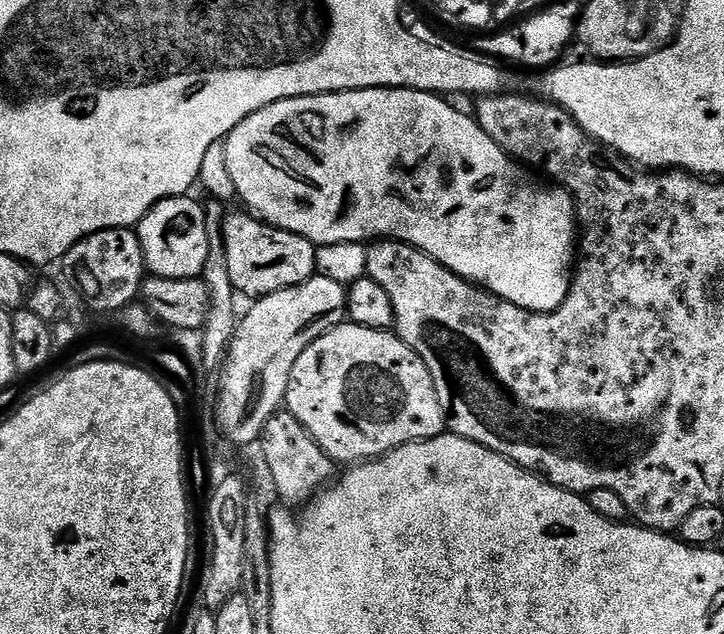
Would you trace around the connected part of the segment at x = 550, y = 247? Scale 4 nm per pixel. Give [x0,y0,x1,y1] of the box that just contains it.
[223,88,578,312]

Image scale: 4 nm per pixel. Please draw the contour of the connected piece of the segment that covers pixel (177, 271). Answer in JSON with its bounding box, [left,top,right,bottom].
[138,195,208,278]

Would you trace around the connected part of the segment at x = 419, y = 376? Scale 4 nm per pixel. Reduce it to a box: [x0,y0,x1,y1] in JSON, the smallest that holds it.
[286,322,446,466]

